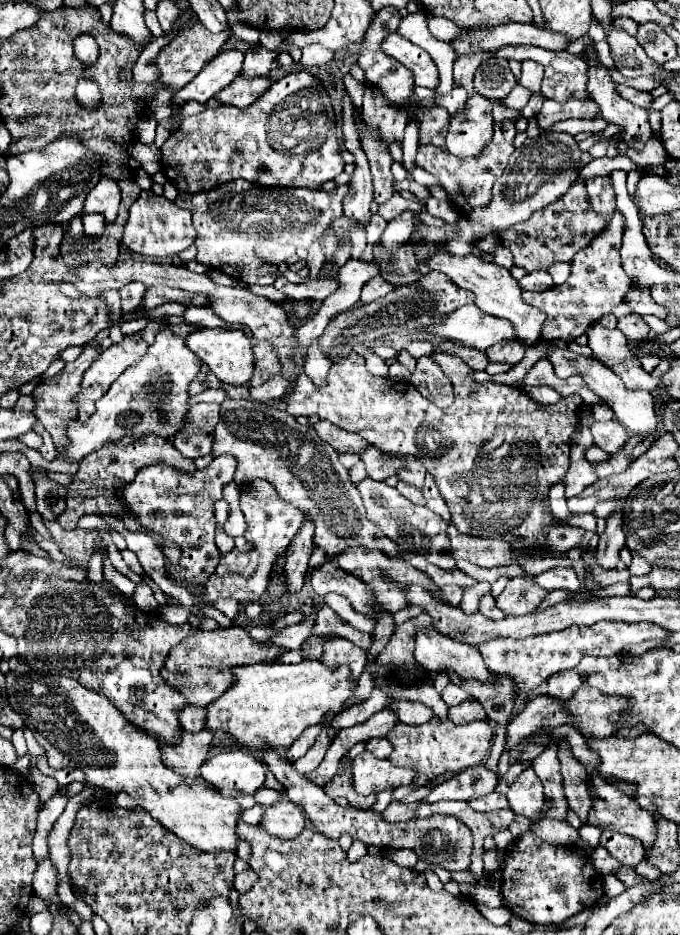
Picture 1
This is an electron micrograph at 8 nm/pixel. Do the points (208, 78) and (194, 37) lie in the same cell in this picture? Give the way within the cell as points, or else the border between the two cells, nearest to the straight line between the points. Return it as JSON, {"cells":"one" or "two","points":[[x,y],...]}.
{"cells":"two","points":[[177,91],[184,89],[185,85],[188,85],[201,72],[201,69],[204,69],[205,65],[208,65],[209,61],[212,61],[220,53]]}

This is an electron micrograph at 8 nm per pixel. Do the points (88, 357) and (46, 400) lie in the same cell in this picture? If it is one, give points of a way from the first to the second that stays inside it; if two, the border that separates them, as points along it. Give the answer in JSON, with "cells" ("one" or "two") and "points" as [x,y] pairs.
{"cells":"one","points":[[72,385]]}

